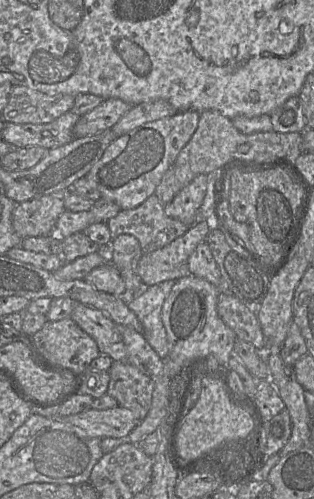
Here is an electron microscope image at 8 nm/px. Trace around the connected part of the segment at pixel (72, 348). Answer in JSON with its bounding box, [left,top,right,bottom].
[34,318,101,374]

